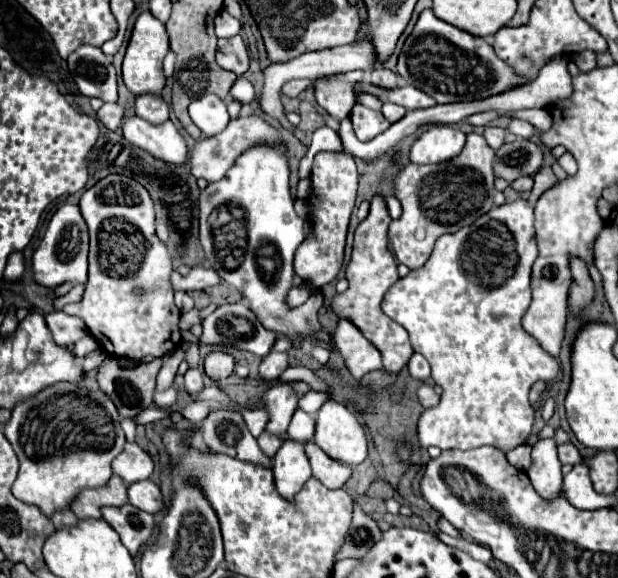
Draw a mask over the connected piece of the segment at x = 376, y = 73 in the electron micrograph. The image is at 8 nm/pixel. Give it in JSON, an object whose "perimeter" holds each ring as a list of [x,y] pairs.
{"perimeter":[[[376,67],[372,71],[372,83],[380,89],[396,89],[398,87],[398,75],[386,67]]]}

